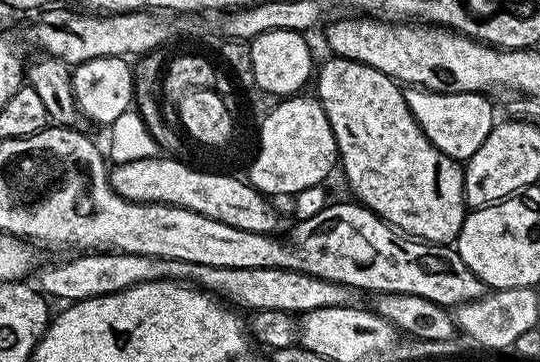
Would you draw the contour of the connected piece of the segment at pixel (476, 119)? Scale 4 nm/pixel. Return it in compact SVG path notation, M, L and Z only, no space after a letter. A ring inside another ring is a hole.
M413 91L408 94L409 106L419 123L419 127L443 151L443 155L453 157L456 161L466 162L479 147L483 147L483 139L493 130L495 116L490 99L483 93L430 93Z

